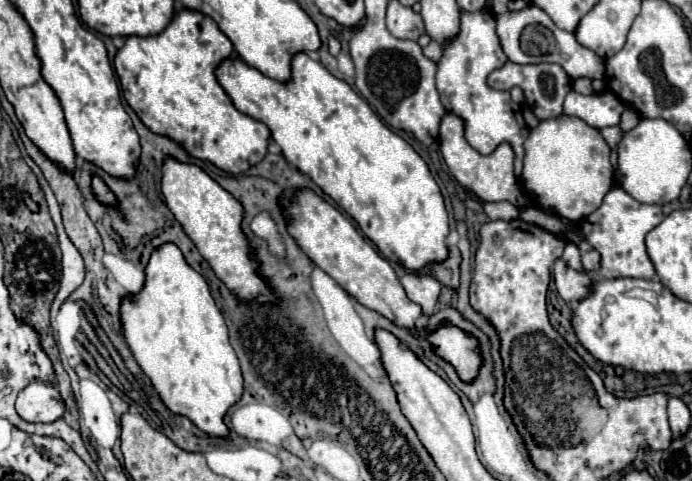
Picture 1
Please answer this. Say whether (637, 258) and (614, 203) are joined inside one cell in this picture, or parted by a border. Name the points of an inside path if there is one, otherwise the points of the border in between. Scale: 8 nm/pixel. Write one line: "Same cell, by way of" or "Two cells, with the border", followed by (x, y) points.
Same cell, by way of (637, 254)

